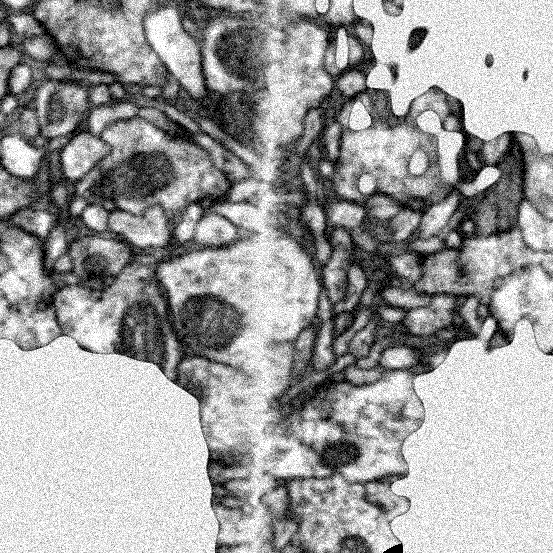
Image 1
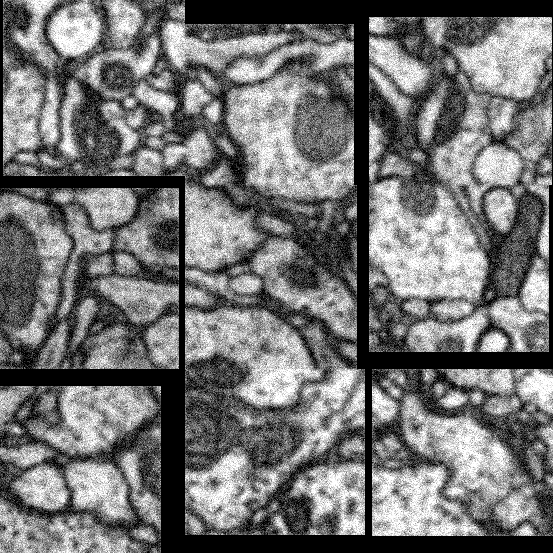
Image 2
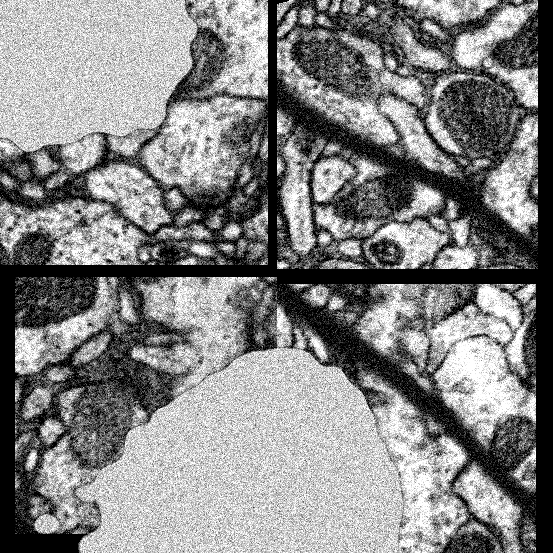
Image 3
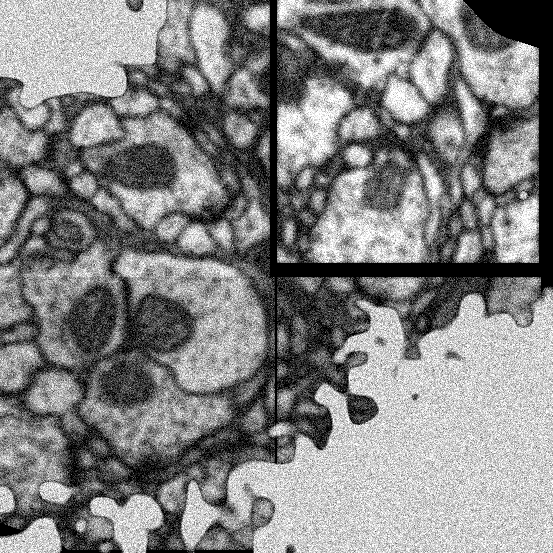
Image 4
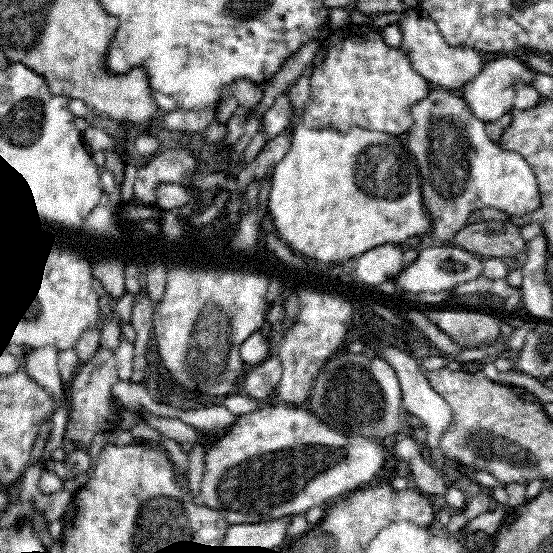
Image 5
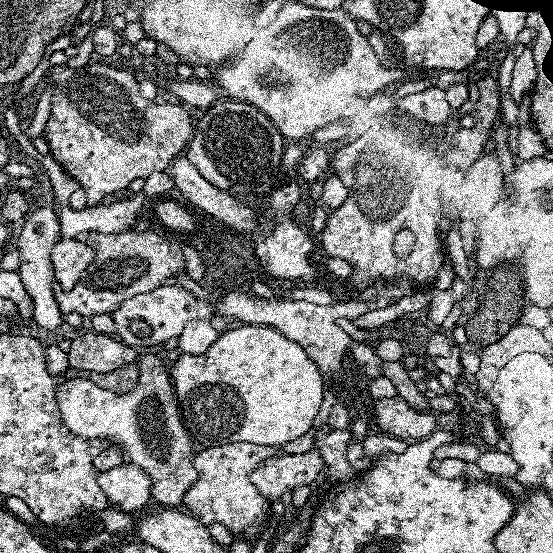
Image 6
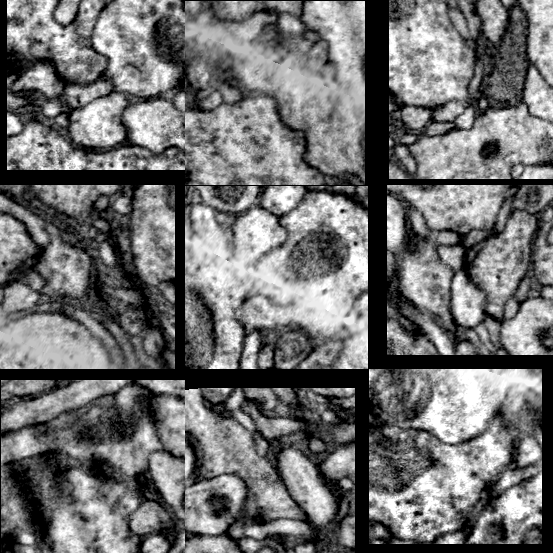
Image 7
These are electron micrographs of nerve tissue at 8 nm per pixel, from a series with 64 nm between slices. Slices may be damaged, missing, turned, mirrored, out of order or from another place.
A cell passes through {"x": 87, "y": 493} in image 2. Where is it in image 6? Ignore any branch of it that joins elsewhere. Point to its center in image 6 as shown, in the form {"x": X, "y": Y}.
{"x": 182, "y": 539}

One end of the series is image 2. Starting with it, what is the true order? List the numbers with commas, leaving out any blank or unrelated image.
2, 7, 4, 1, 5, 3, 6

